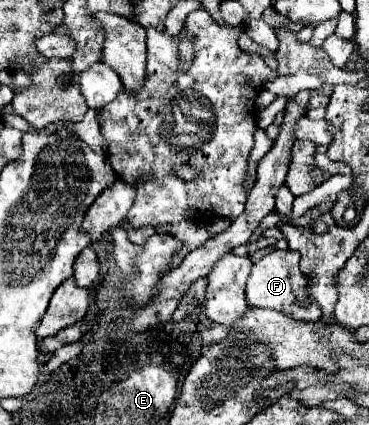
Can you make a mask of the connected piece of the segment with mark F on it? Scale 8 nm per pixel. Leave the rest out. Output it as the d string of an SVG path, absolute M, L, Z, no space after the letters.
M273 250L269 254L265 254L261 260L257 260L251 268L251 274L247 278L247 288L245 288L245 298L249 308L267 308L267 310L277 310L283 312L295 320L319 320L319 308L313 306L299 306L297 296L299 292L305 292L307 280L305 276L299 272L299 252L291 252L291 250Z

